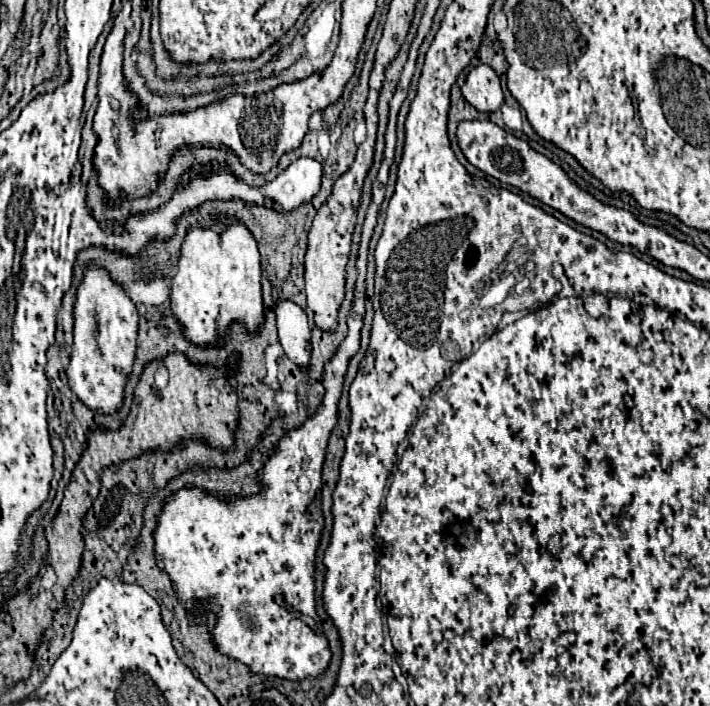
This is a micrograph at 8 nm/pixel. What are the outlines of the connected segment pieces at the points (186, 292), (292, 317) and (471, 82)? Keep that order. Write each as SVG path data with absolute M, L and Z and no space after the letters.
M237 219L225 223L227 231L223 235L211 227L195 227L187 233L181 247L179 271L171 285L173 317L181 323L185 339L199 347L219 345L227 327L235 321L249 333L259 333L265 321L257 243Z
M279 301L277 303L277 329L279 329L279 341L283 345L285 355L301 369L309 369L311 359L311 329L305 311L295 305L293 301Z
M489 65L471 69L465 85L461 87L465 99L483 113L493 113L503 105L503 91L497 73Z

